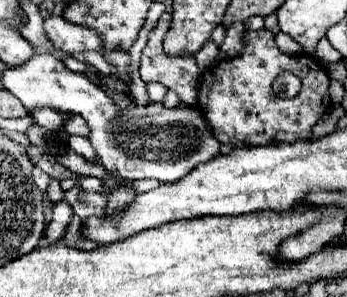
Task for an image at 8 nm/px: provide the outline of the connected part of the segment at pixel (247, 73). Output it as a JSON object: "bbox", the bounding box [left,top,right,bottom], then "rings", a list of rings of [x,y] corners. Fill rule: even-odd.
{"bbox":[198,30,330,144],"rings":[[[258,30],[258,32],[248,32],[248,44],[246,50],[234,58],[220,60],[212,70],[208,70],[202,76],[202,86],[198,94],[198,108],[208,120],[208,124],[214,130],[214,136],[222,144],[234,144],[234,142],[246,142],[246,144],[274,144],[274,142],[294,142],[294,140],[304,140],[312,136],[312,128],[316,122],[326,114],[330,108],[330,96],[328,96],[328,72],[320,64],[318,58],[310,54],[302,56],[288,56],[280,52],[280,48],[274,42],[274,34],[268,30]],[[280,72],[292,72],[302,80],[300,94],[294,98],[278,98],[272,92],[272,82]]]}

